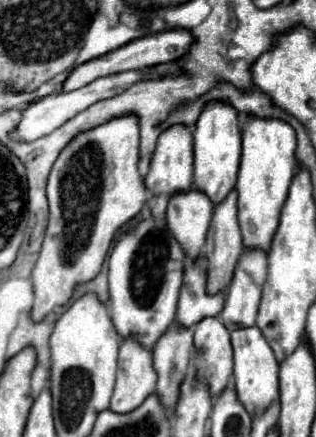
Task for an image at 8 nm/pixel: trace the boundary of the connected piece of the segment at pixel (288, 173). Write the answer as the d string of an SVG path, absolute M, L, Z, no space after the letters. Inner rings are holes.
M249 117L243 127L243 157L237 179L237 207L243 245L263 247L269 253L271 239L279 225L279 215L289 193L289 185L295 175L295 131L277 119L253 119Z

